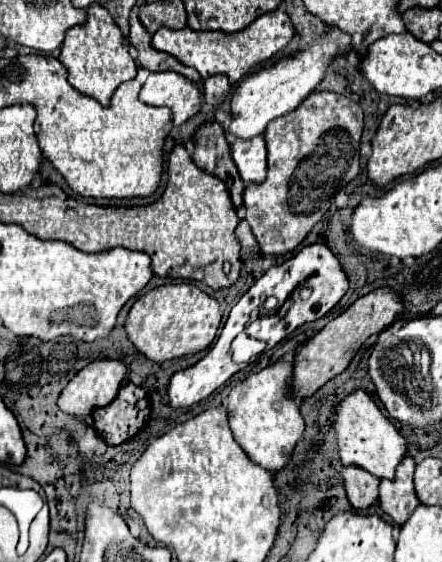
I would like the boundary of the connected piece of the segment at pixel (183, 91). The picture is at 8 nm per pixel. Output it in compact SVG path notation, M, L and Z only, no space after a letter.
M152 72L140 90L140 98L150 106L168 106L174 112L172 126L180 126L202 110L202 90L190 78L178 72Z

